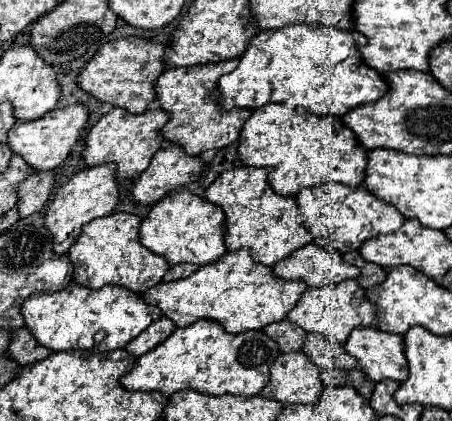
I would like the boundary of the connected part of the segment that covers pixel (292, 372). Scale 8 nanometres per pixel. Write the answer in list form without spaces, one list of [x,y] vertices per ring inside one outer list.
[[[282,353],[270,365],[270,381],[260,391],[262,397],[288,403],[314,403],[324,389],[320,369],[302,353]]]

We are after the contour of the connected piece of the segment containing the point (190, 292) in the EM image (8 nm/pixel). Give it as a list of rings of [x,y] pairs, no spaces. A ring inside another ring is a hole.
[[[246,249],[226,253],[212,265],[200,267],[182,281],[158,283],[142,293],[150,305],[158,305],[176,327],[188,327],[198,319],[220,323],[228,333],[242,333],[246,329],[262,329],[268,323],[282,321],[286,313],[298,303],[306,285],[302,281],[278,281],[270,277],[270,267],[254,263]]]

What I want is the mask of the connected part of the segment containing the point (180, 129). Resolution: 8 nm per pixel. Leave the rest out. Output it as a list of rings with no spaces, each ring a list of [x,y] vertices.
[[[238,59],[222,61],[214,65],[198,65],[198,67],[174,67],[166,69],[156,79],[156,101],[160,103],[160,109],[170,113],[168,123],[162,127],[162,137],[170,143],[180,145],[188,155],[200,155],[210,149],[222,149],[238,141],[240,127],[244,125],[246,117],[250,117],[252,111],[248,109],[232,109],[222,111],[220,107],[220,93],[216,89],[218,79],[224,73],[230,73],[238,65]]]

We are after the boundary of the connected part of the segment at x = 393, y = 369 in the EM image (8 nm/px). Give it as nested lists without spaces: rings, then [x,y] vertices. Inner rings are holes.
[[[358,327],[344,343],[346,353],[358,359],[358,367],[368,381],[406,379],[406,355],[402,353],[402,337],[382,333],[374,327]]]

